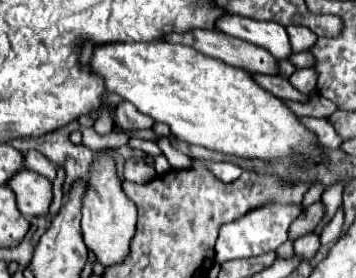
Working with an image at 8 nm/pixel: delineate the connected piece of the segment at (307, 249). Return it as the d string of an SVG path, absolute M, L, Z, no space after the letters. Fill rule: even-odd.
M309 232L295 240L295 252L301 254L303 260L309 260L319 250L319 246L321 246L321 238L317 232Z

